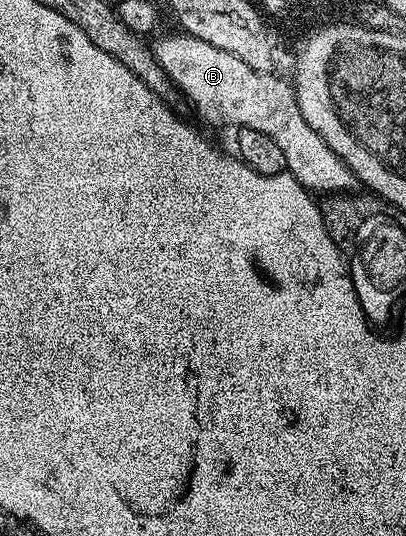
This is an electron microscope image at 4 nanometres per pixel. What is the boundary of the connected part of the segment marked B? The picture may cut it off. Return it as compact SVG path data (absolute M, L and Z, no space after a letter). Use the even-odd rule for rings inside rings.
M180 36L161 37L152 42L151 48L173 88L193 104L194 111L207 124L234 125L237 131L254 128L269 135L283 151L286 170L314 195L345 195L352 190L349 188L355 185L353 172L320 135L311 131L311 123L299 111L296 88L290 82L288 85L283 78L273 77L272 72L255 71L235 54L219 51L219 47L211 47L211 43L203 43L198 37Z

